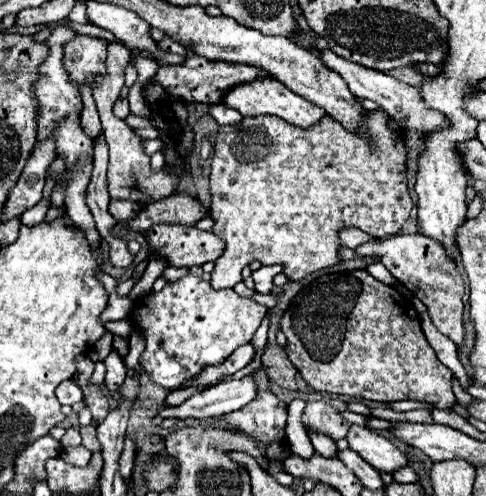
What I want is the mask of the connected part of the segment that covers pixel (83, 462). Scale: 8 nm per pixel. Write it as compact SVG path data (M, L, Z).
M84 446L62 448L62 452L60 452L60 460L64 460L66 464L72 464L72 466L78 466L78 468L88 466L90 458L92 458L92 452L88 448L84 448Z

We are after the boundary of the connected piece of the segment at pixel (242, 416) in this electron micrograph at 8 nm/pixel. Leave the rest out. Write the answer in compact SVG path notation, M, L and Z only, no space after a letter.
M260 366L250 376L254 378L256 388L258 388L256 398L252 402L248 402L244 408L220 416L212 426L214 428L222 428L222 430L234 430L234 432L248 434L250 438L254 438L256 442L260 442L264 446L268 446L272 442L286 444L286 430L284 428L286 428L286 420L288 420L288 408L286 408L286 404L276 394L270 392L270 388L268 388L268 368Z

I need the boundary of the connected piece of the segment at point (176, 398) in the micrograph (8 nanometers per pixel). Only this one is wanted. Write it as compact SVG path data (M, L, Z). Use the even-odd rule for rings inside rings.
M190 386L183 390L173 390L167 395L165 402L169 406L178 406L196 392L205 390L208 387L210 386Z

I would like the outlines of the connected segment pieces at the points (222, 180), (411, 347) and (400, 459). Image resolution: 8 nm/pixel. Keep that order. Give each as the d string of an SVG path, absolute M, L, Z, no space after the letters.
M366 110L362 118L360 128L368 132L368 138L348 132L328 114L310 128L296 128L278 116L242 118L238 124L220 126L210 174L210 216L214 220L212 232L224 240L226 248L210 274L214 290L238 284L242 268L252 260L260 260L264 266L284 264L284 274L290 280L300 280L314 270L334 266L340 248L338 230L344 226L362 228L374 238L400 232L414 206L408 192L408 138L404 132L390 128L392 116L384 110Z
M366 270L328 274L318 278L316 284L306 284L282 314L280 326L288 338L284 350L290 362L296 366L308 386L318 392L346 394L370 402L418 400L442 410L452 410L456 404L450 386L452 370L436 358L434 348L428 344L420 328L420 316L414 310L410 298L404 296L398 288L376 280Z
M352 424L346 436L350 448L360 454L370 466L382 472L394 472L402 466L406 466L404 454L382 434L366 428L366 426L356 426Z

